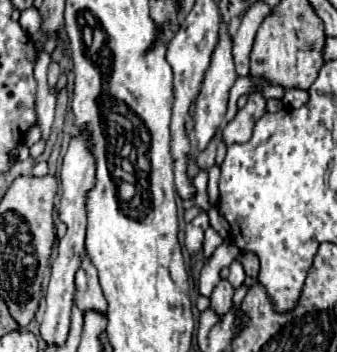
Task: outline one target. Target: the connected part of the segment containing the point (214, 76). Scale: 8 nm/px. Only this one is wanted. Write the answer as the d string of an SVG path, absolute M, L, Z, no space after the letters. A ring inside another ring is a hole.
M222 34L218 40L218 46L212 54L212 64L204 76L202 82L202 90L196 98L196 108L194 108L194 140L196 140L196 150L204 150L208 146L208 142L214 138L218 126L224 120L226 114L226 104L228 104L228 92L232 88L236 80L236 72L234 72L234 62L232 62L232 40L228 34Z

